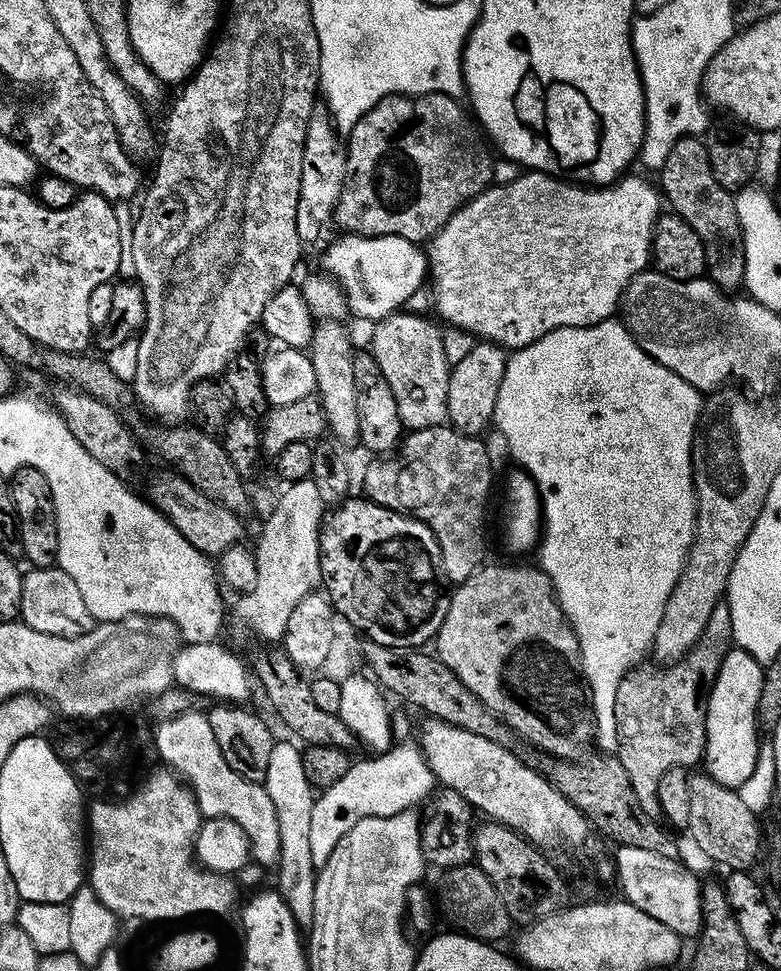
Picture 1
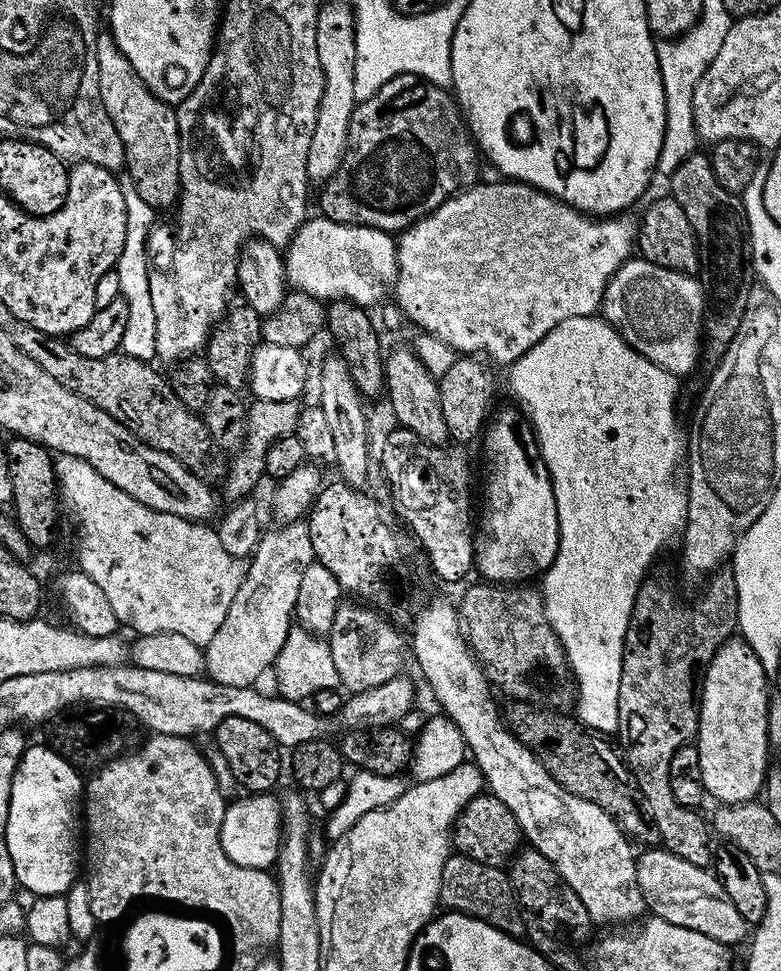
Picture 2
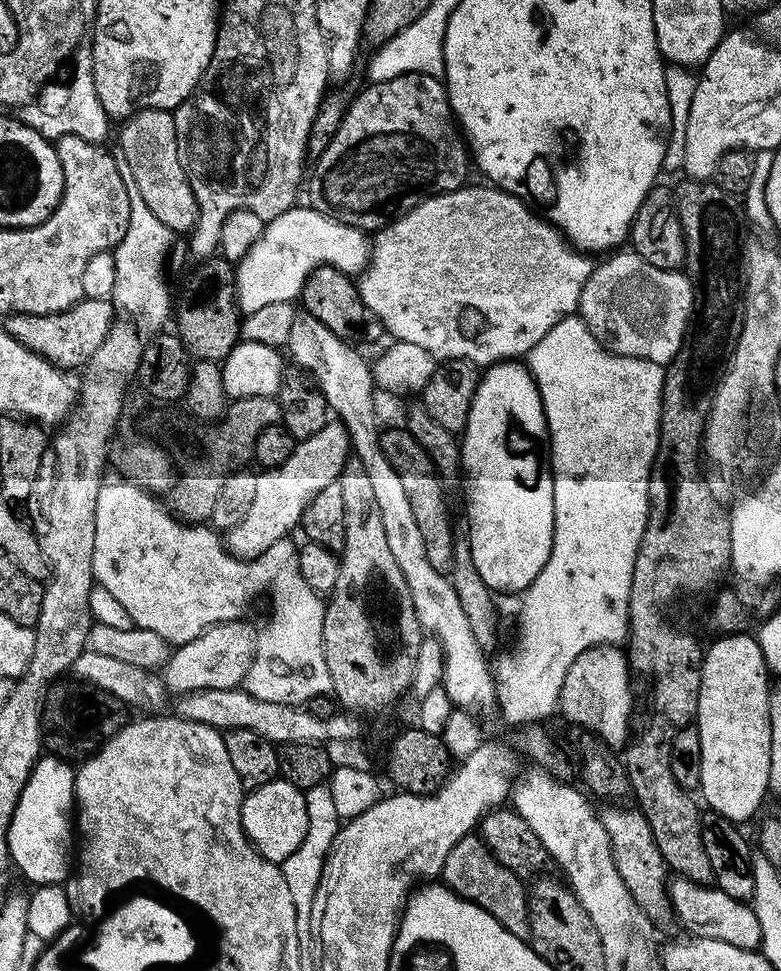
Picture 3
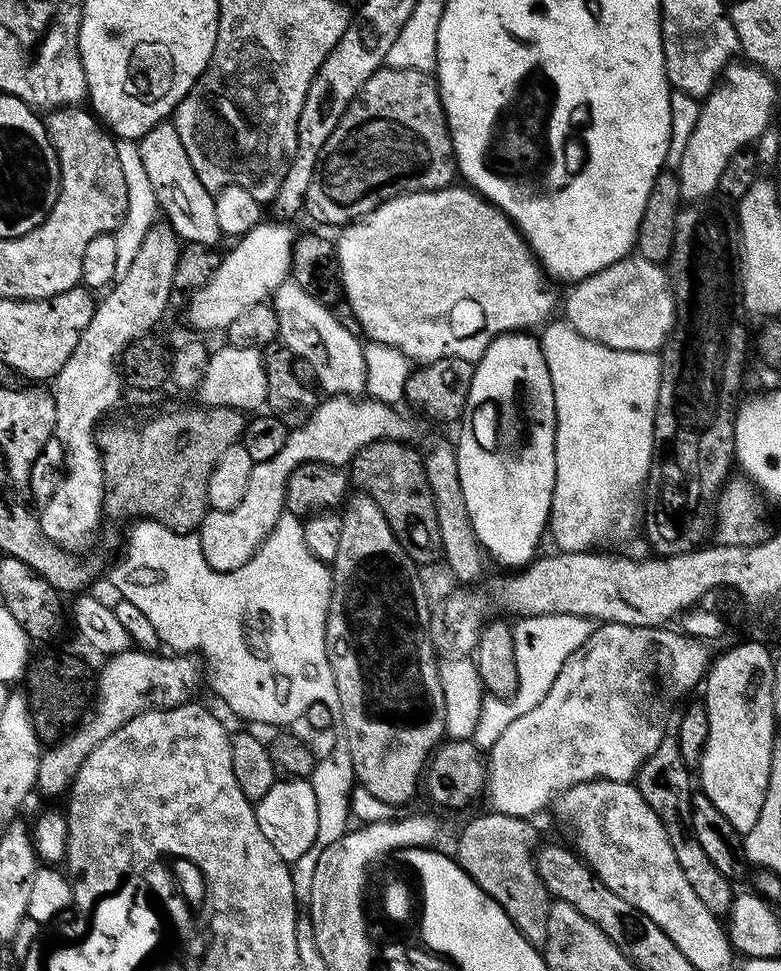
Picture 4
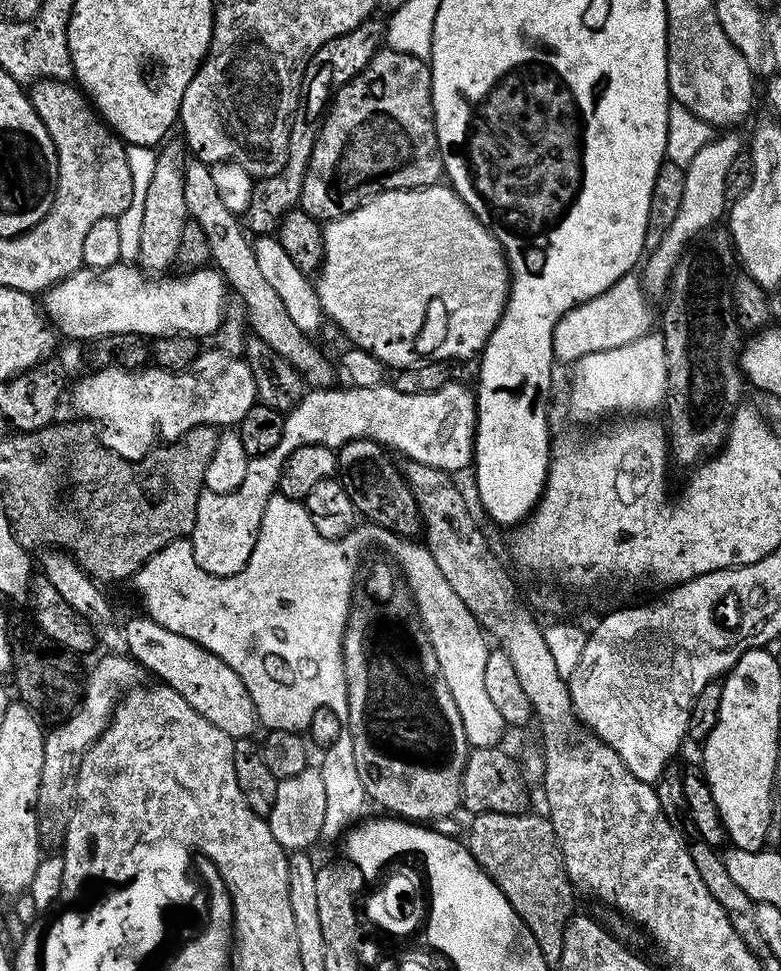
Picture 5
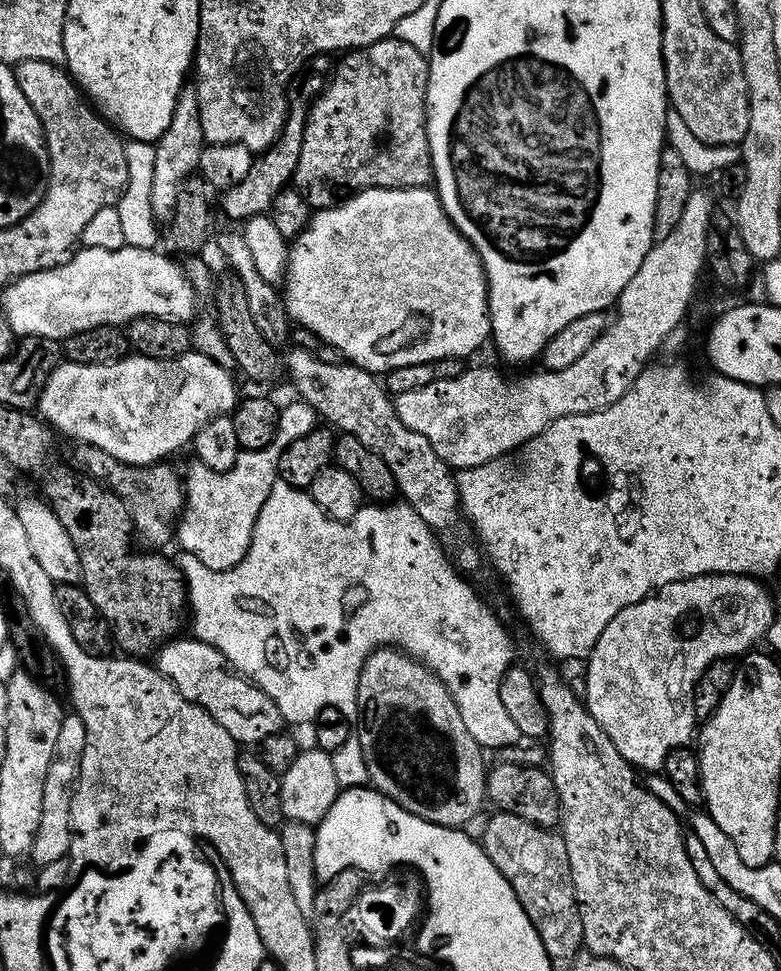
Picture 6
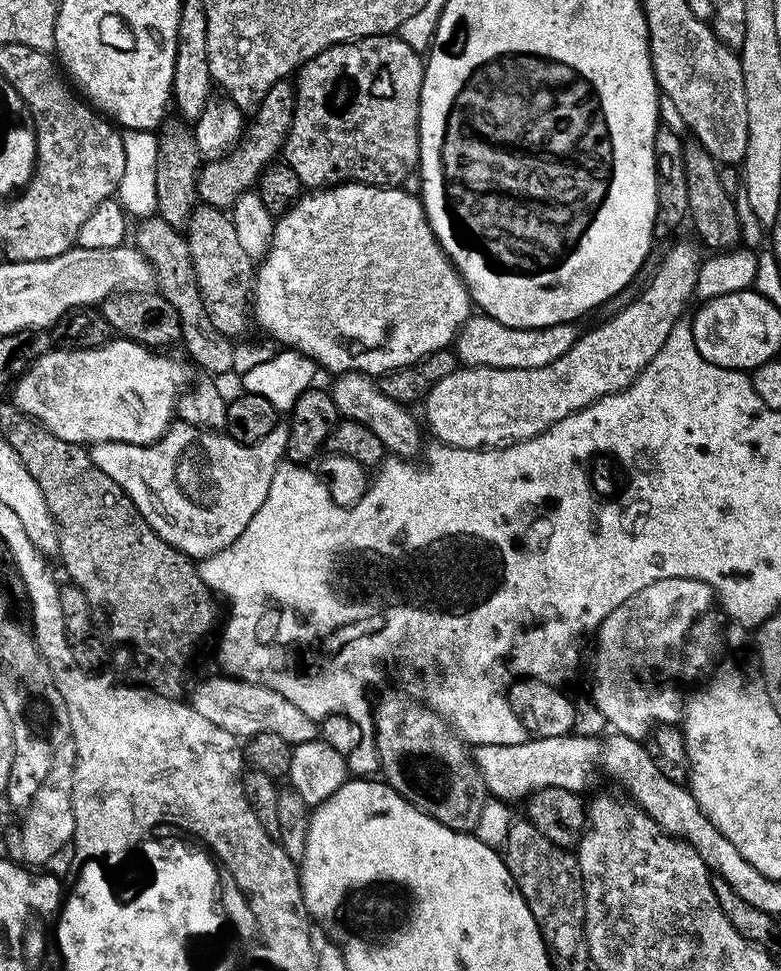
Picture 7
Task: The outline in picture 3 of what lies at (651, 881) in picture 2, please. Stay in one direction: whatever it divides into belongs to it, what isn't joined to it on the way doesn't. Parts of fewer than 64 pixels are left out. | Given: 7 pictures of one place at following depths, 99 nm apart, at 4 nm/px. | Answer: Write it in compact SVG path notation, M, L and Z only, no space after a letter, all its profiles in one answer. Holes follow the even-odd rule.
M676 878L670 884L670 908L689 928L689 933L705 940L721 940L730 942L730 946L759 949L763 945L762 926L758 922L758 914L751 903L735 900L721 892L715 886L695 884L690 880Z

